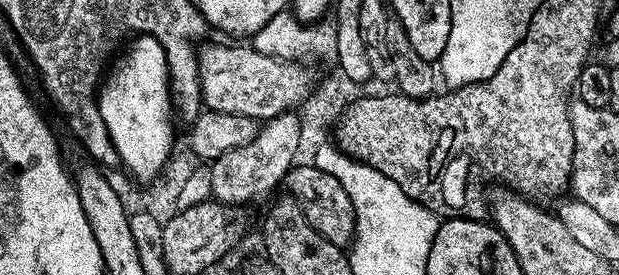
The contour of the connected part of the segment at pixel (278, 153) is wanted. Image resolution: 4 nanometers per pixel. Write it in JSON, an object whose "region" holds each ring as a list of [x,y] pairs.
{"region":[[[288,113],[266,120],[256,130],[253,141],[237,149],[229,149],[210,164],[212,173],[211,194],[220,203],[240,205],[251,203],[262,195],[267,195],[275,186],[282,184],[287,172],[293,167],[293,153],[299,140],[298,114]]]}

